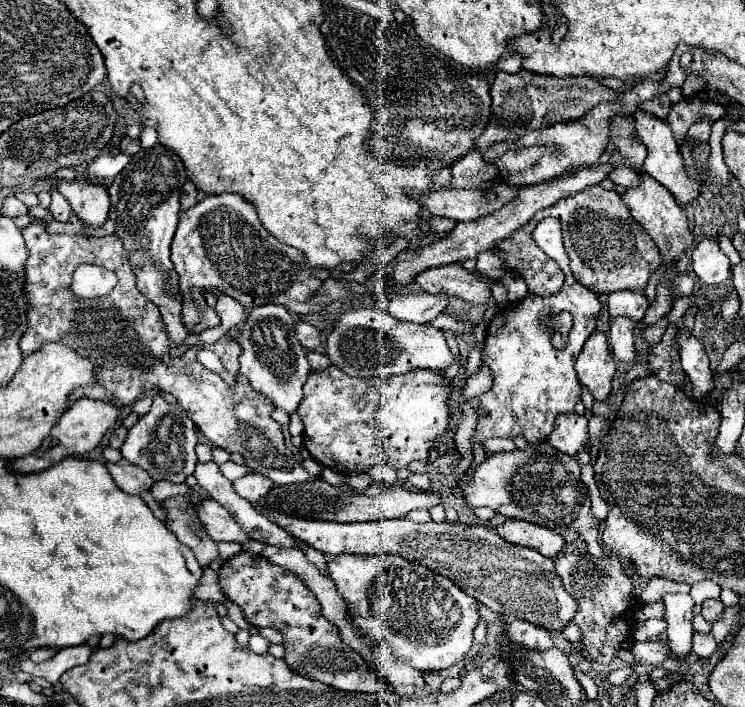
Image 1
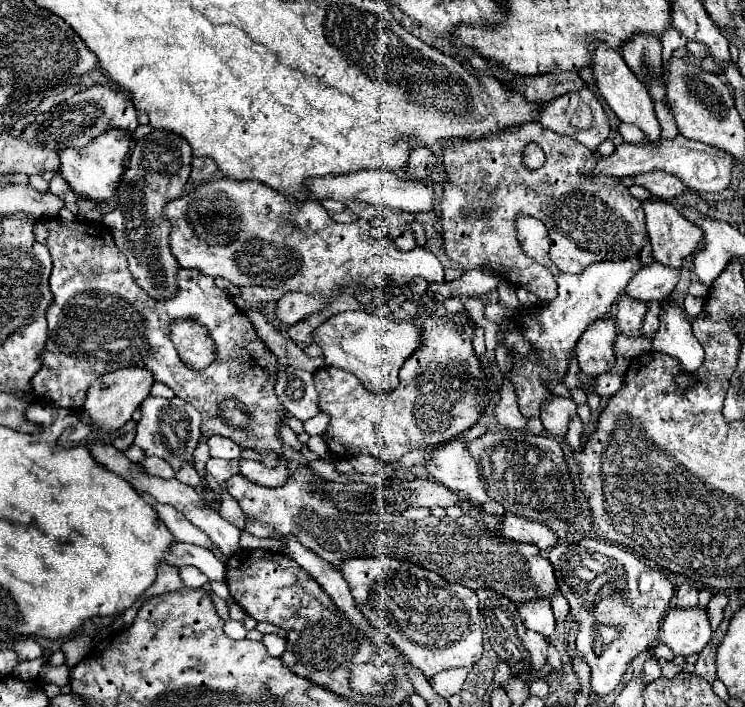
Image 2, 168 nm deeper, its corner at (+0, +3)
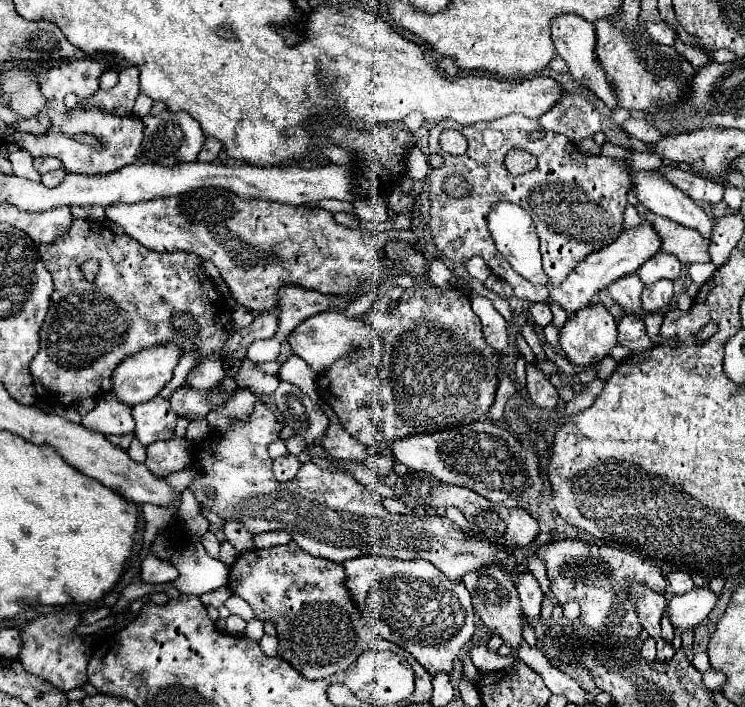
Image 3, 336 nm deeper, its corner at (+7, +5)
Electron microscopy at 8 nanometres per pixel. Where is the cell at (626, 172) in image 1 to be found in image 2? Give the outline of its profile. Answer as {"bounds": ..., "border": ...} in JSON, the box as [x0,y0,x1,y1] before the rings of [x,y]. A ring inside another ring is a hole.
{"bounds":[633,170,687,200],"border":[[[663,170],[637,174],[637,176],[633,176],[633,180],[635,180],[637,186],[643,186],[653,196],[659,196],[659,198],[665,198],[665,200],[671,200],[671,198],[687,192],[687,186],[679,178],[675,178],[675,176],[671,176]]]}

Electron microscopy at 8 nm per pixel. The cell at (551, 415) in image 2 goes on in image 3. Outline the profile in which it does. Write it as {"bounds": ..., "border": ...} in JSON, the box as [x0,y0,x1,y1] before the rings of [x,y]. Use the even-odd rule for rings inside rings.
{"bounds":[526,362,558,410],"border":[[[534,362],[526,364],[526,390],[536,406],[544,410],[556,410],[558,392]]]}

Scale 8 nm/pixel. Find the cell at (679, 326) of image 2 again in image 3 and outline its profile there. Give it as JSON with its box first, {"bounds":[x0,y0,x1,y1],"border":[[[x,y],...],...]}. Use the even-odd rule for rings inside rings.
{"bounds":[642,280,674,312],"border":[[[660,280],[654,282],[652,286],[642,290],[642,310],[644,312],[660,312],[666,308],[674,298],[672,292],[672,282],[670,280]]]}

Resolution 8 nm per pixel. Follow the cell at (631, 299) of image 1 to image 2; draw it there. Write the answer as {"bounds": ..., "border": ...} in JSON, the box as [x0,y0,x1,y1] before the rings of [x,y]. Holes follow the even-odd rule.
{"bounds":[621,262,679,302],"border":[[[653,262],[649,268],[641,268],[631,282],[625,286],[621,296],[629,296],[639,302],[661,302],[669,296],[679,280],[679,270],[671,270],[659,262]]]}

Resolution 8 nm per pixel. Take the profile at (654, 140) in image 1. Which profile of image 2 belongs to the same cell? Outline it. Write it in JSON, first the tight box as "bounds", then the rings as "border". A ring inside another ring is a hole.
{"bounds":[591,46,661,144],"border":[[[595,46],[595,62],[591,68],[595,72],[595,82],[597,82],[601,96],[607,100],[607,104],[617,114],[617,118],[621,122],[639,126],[645,132],[647,142],[651,142],[651,144],[661,142],[661,126],[659,126],[659,120],[653,110],[653,100],[649,96],[645,84],[629,70],[623,56],[615,50],[607,50],[607,46]]]}

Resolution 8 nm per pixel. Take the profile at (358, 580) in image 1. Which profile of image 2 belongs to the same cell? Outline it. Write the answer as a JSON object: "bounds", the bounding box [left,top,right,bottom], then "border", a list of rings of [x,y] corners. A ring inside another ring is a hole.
{"bounds":[341,558,483,676],"border":[[[349,558],[341,564],[341,574],[349,582],[351,594],[355,598],[357,608],[365,614],[365,618],[377,626],[387,630],[389,640],[427,676],[435,676],[441,670],[473,666],[483,652],[481,638],[481,620],[479,600],[475,590],[467,586],[459,586],[455,582],[447,582],[443,576],[433,570],[423,570],[423,566],[415,566],[413,562],[403,562],[397,558]]]}

